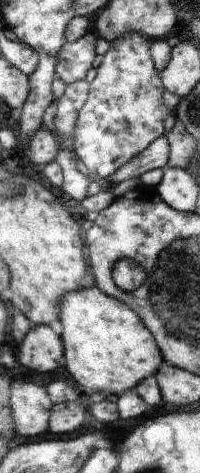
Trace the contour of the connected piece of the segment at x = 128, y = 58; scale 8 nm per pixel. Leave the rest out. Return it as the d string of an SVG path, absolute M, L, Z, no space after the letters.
M129 32L116 40L110 42L109 50L104 54L101 66L97 68L97 75L90 82L90 90L87 101L79 110L76 127L74 131L73 151L79 161L89 169L89 178L95 177L109 179L111 174L125 166L127 162L133 161L142 153L147 146L153 145L161 135L163 119L167 117L169 109L163 103L163 84L159 83L159 73L155 71L153 56L150 54L149 39L141 34Z

